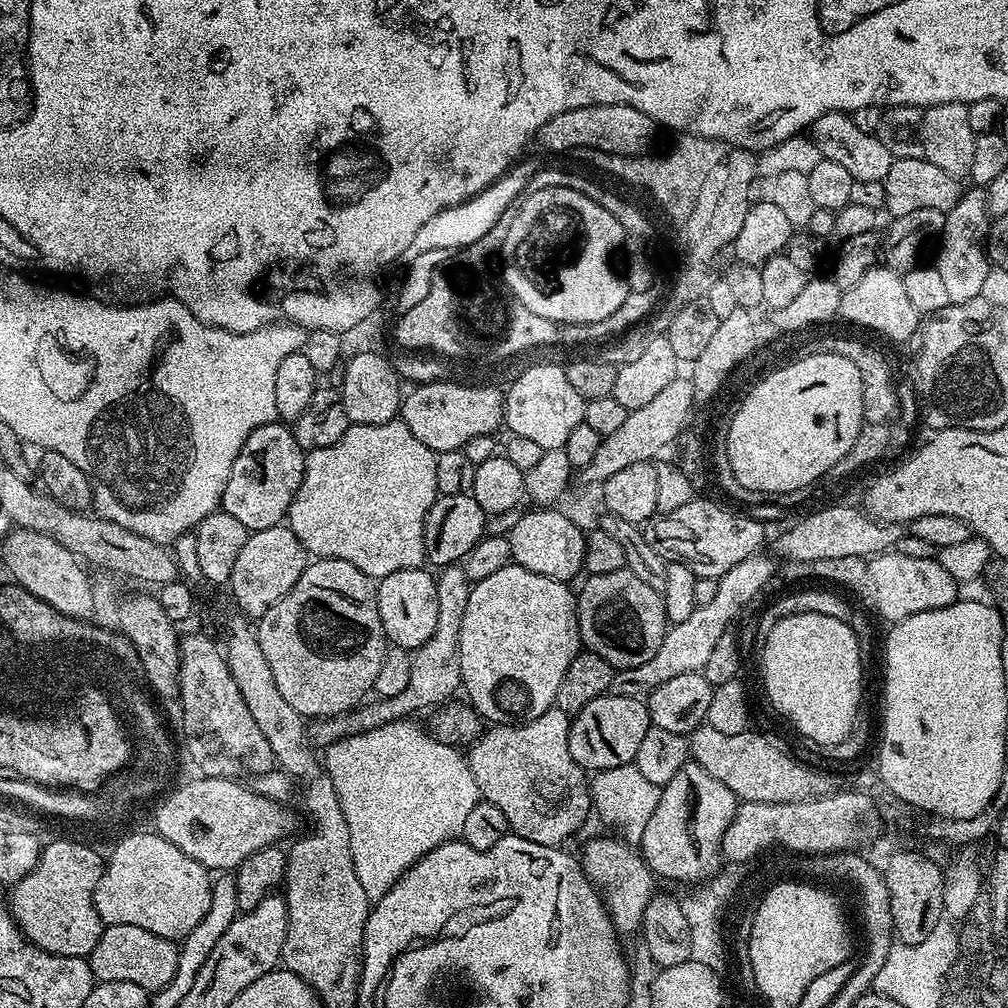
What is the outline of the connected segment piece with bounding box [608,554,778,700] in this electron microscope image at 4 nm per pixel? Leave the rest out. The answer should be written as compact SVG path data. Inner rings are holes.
M757 554L738 562L734 570L730 570L718 579L718 594L705 604L697 604L694 614L686 618L686 622L671 625L662 638L662 646L658 646L658 654L650 658L650 662L642 662L642 666L622 668L613 671L612 681L608 692L622 698L638 698L644 700L662 682L670 682L670 678L678 678L678 674L703 672L706 662L718 638L733 627L732 619L767 586L772 580L772 575L777 575L778 564L765 554Z

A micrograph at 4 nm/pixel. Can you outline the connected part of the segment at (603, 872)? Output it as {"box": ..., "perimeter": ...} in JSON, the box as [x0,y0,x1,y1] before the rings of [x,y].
{"box":[582,836,654,934],"perimeter":[[[600,836],[585,846],[582,863],[588,881],[599,892],[617,933],[625,934],[624,932],[632,932],[635,928],[637,931],[641,927],[644,911],[654,899],[654,877],[644,863],[644,857],[635,847],[628,847],[620,838],[611,840],[608,836]]]}

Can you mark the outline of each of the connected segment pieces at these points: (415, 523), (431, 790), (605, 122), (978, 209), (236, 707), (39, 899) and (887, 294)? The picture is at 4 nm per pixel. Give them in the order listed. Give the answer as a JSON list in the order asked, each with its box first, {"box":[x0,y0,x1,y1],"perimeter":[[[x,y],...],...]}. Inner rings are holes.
[{"box":[287,418,438,582],"perimeter":[[[399,418],[385,424],[349,423],[346,434],[342,434],[342,438],[338,438],[338,442],[334,442],[334,446],[322,446],[322,450],[307,453],[304,461],[302,486],[298,486],[298,494],[288,511],[287,527],[294,530],[294,534],[302,542],[304,549],[313,557],[350,562],[350,566],[358,566],[358,570],[362,570],[362,574],[371,576],[376,582],[379,582],[383,576],[398,574],[398,570],[419,568],[425,563],[424,523],[426,522],[426,514],[430,510],[430,506],[434,506],[438,495],[434,482],[435,465],[436,453],[430,451],[426,446],[422,446],[422,442],[418,442],[418,438],[414,438],[414,434],[410,434],[408,427]]]},{"box":[322,718,482,902],"perimeter":[[[412,718],[395,720],[386,726],[378,726],[374,730],[345,736],[343,740],[336,740],[333,744],[327,745],[322,752],[323,771],[332,779],[332,785],[338,794],[340,809],[346,818],[346,826],[350,830],[350,854],[354,858],[354,874],[358,874],[358,882],[362,882],[362,890],[366,890],[366,898],[370,902],[378,901],[386,895],[394,886],[394,882],[398,882],[401,874],[410,870],[410,866],[417,864],[426,854],[430,854],[430,850],[434,850],[448,840],[457,839],[462,830],[462,825],[466,823],[466,817],[470,814],[470,810],[474,810],[474,806],[479,804],[482,799],[478,790],[478,782],[474,782],[474,774],[468,765],[467,755],[459,747],[443,744],[440,740],[429,735],[427,731],[424,733],[422,729],[416,728],[416,722]]]},{"box":[538,104,654,156],"perimeter":[[[595,104],[594,106],[582,106],[578,110],[566,110],[566,114],[558,114],[550,118],[540,127],[538,141],[544,148],[549,148],[552,152],[568,152],[582,148],[594,148],[598,152],[608,152],[612,156],[639,156],[647,153],[652,144],[652,131],[654,125],[647,112],[634,110],[634,106],[625,104]]]},{"box":[934,186,990,304],"perimeter":[[[980,186],[965,187],[956,205],[944,213],[944,230],[938,237],[938,247],[935,249],[934,267],[950,293],[950,304],[970,302],[982,294],[982,286],[990,267],[986,247],[989,227],[987,191]]]},{"box":[178,636,274,780],"perimeter":[[[188,636],[179,641],[180,675],[178,701],[184,707],[184,736],[188,739],[188,752],[192,760],[205,776],[217,776],[227,780],[237,778],[255,778],[264,775],[274,768],[270,742],[266,742],[266,734],[258,730],[258,725],[246,707],[246,698],[242,698],[242,690],[238,690],[238,682],[228,669],[228,663],[218,651],[218,644],[208,636]]]},{"box":[10,840,106,958],"perimeter":[[[52,840],[49,844],[47,841],[40,849],[40,857],[34,866],[34,870],[30,870],[30,874],[26,874],[26,878],[22,878],[18,883],[11,885],[10,888],[10,892],[12,892],[12,896],[10,895],[10,911],[12,917],[16,920],[16,925],[20,928],[20,933],[34,946],[38,946],[50,954],[58,954],[59,956],[83,956],[87,958],[94,950],[94,946],[98,946],[98,938],[102,935],[106,927],[98,914],[98,910],[94,906],[94,890],[98,886],[100,875],[104,872],[104,865],[105,861],[102,859],[102,856],[100,860],[99,854],[88,844],[79,844],[76,840]]]},{"box":[839,266,922,342],"perimeter":[[[877,266],[866,270],[866,275],[857,284],[843,289],[840,294],[839,319],[849,320],[860,328],[869,328],[888,340],[906,342],[920,327],[922,313],[914,310],[901,273],[887,266]]]}]

